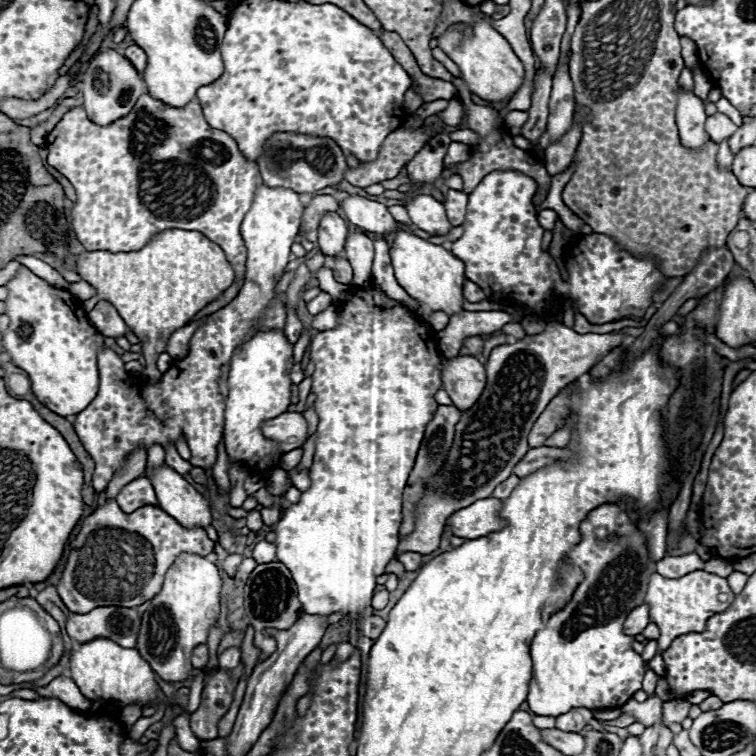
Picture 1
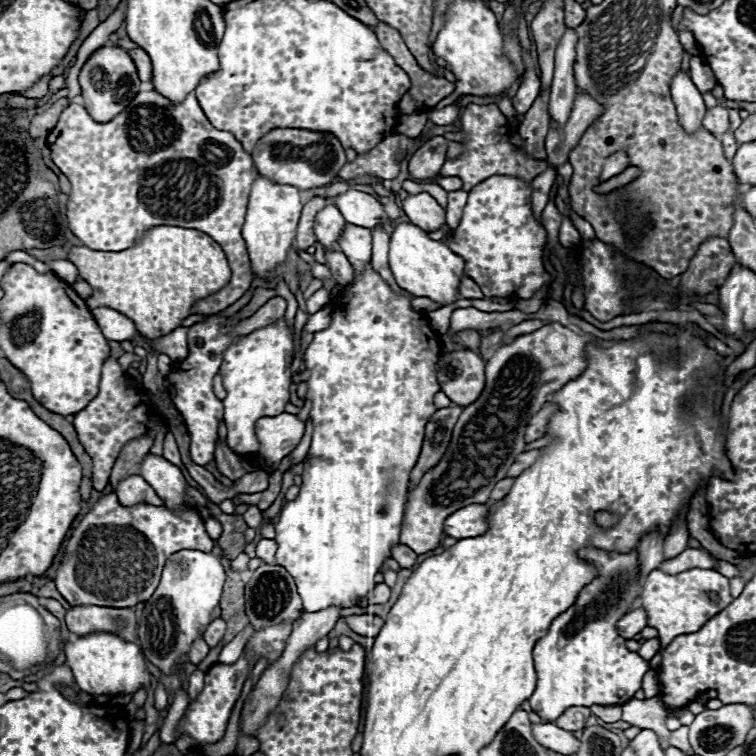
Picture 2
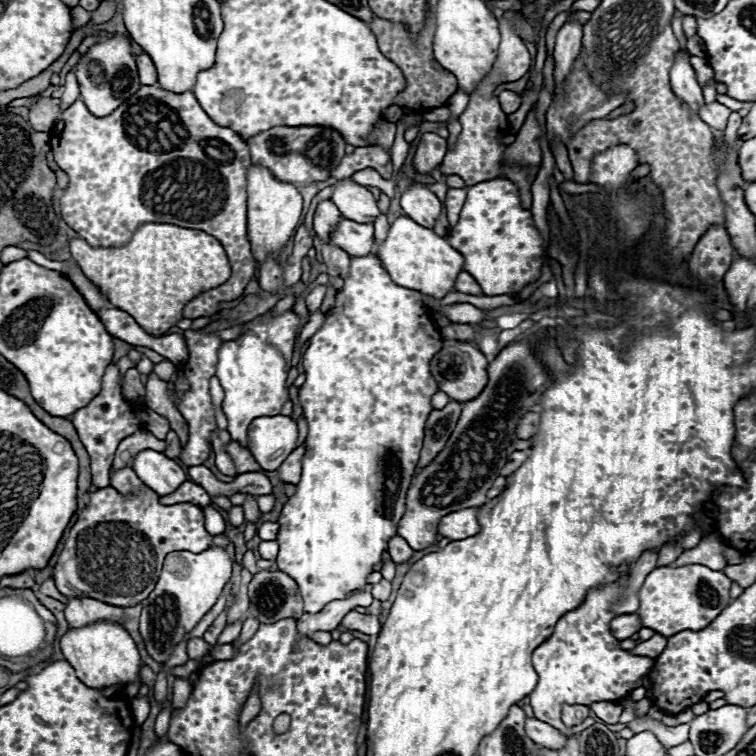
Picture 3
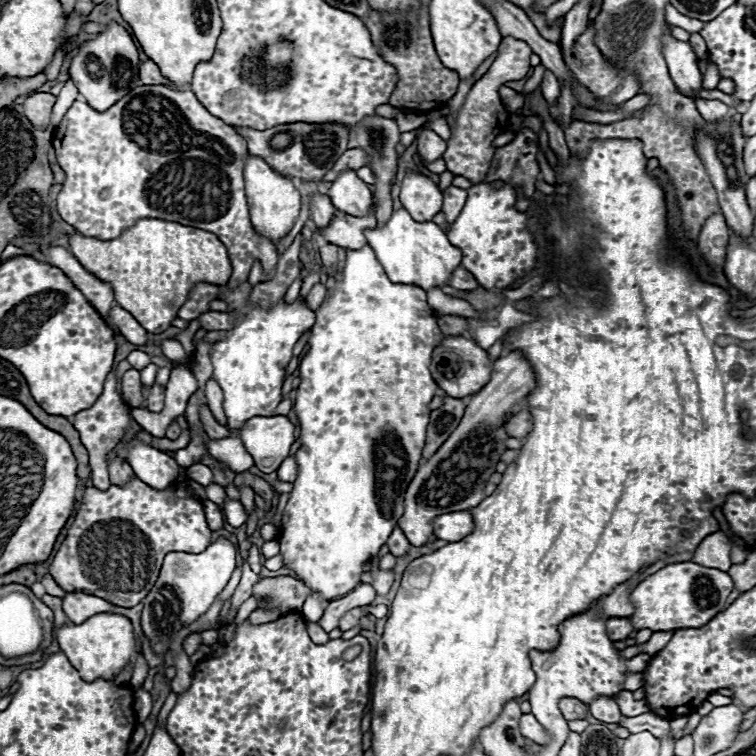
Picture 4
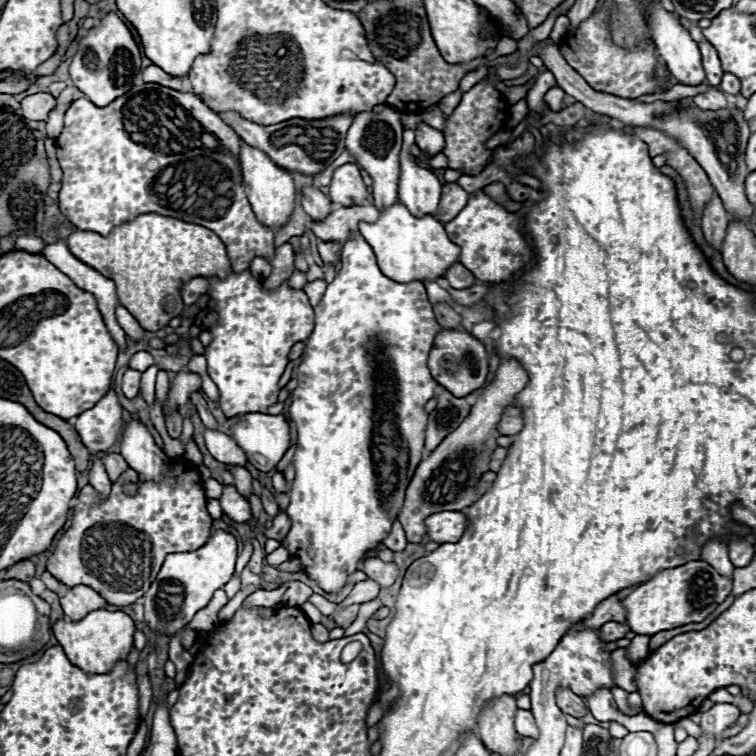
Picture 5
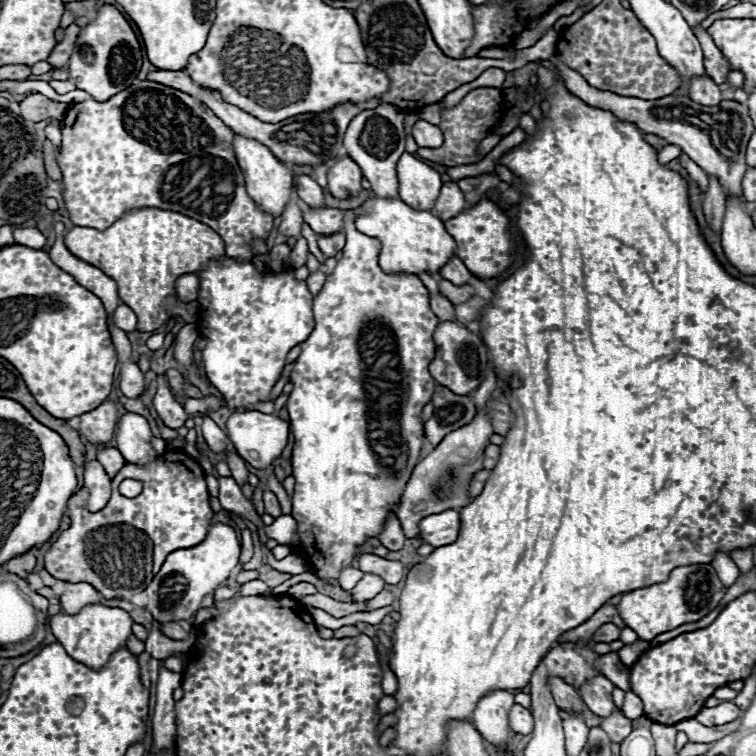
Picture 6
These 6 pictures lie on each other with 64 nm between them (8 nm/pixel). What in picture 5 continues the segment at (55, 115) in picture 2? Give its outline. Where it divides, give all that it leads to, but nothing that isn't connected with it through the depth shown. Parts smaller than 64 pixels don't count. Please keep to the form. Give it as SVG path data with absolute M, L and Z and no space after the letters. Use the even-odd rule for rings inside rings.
M38 92L38 94L26 96L20 104L22 104L22 116L26 120L46 122L50 110L54 110L54 106L56 106L56 100L54 100L54 96L46 94L46 92Z

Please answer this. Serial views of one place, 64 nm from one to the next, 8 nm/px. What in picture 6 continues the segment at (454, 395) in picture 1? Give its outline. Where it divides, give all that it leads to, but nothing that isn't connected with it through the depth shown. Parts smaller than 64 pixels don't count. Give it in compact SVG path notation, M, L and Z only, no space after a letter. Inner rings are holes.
M452 322L452 324L438 324L434 332L434 342L436 342L436 352L430 362L430 374L438 384L464 396L466 392L470 394L484 382L488 358L486 358L486 346L480 336L472 334L466 326Z

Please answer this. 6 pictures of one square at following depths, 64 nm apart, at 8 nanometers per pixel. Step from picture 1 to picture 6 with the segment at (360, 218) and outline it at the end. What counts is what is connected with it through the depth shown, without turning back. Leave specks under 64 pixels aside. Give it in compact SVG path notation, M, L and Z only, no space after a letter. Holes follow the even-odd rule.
M338 156L332 160L328 172L328 190L334 198L346 200L350 196L360 194L362 190L360 180L362 180L362 172L354 160L350 160L348 156Z

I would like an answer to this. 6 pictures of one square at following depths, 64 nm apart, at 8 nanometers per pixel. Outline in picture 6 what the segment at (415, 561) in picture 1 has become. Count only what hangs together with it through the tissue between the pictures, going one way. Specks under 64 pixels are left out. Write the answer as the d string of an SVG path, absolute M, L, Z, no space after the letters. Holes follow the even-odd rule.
M392 514L388 520L386 520L386 526L384 526L384 532L378 536L380 544L386 546L388 550L400 550L406 542L406 536L402 532L402 526L398 522L398 518Z

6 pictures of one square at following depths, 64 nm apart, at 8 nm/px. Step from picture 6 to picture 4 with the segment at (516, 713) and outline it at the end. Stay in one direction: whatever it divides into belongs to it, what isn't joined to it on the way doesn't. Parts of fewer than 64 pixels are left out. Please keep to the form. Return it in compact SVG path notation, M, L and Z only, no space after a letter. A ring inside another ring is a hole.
M522 714L520 732L536 744L548 744L550 742L550 734L544 730L544 726L532 714Z

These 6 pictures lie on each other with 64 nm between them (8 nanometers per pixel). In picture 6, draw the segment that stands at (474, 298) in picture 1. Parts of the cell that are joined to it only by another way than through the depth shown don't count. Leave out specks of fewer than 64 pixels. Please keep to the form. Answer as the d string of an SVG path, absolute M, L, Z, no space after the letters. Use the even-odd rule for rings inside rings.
M456 256L440 270L440 274L444 280L450 280L454 286L468 284L468 280L472 278L472 272L468 272L468 268Z

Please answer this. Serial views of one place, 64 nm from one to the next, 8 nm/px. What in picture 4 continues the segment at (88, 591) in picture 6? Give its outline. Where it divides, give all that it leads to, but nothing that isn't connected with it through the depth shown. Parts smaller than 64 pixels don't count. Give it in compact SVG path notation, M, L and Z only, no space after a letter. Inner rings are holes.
M74 592L74 594L66 594L64 612L72 624L82 624L84 620L88 620L94 614L114 612L114 604L100 600L98 596L92 596L92 594Z

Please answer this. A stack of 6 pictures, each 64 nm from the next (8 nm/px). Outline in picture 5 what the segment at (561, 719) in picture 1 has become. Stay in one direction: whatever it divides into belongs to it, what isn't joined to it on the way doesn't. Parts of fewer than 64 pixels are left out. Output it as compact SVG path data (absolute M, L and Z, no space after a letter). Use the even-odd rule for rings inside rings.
M560 690L556 694L556 700L558 700L558 706L564 714L570 714L574 718L584 718L588 714L588 708L584 704L584 700L580 696L576 696L574 692L568 692L568 690Z

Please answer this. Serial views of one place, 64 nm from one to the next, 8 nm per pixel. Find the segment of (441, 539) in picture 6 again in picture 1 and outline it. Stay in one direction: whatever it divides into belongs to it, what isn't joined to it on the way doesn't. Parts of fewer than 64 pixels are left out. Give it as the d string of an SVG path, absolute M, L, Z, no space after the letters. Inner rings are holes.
M498 498L476 500L474 504L456 510L448 522L454 536L474 540L486 536L488 532L498 532L504 526L508 526L508 522L500 518L500 508L502 508L502 500Z

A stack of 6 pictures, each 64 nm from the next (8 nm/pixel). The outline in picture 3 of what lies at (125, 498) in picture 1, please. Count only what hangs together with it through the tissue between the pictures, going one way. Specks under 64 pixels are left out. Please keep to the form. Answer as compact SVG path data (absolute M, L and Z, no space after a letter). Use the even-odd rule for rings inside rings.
M122 468L118 472L112 472L110 486L114 486L122 496L130 496L130 494L140 492L140 488L144 484L142 484L142 480L136 476L136 472L132 468ZM184 482L174 494L164 496L160 502L166 504L166 506L180 504L180 502L192 502L192 504L196 504L200 508L206 508L212 500L210 500L210 496L206 494L206 490L202 486L198 486L194 482Z

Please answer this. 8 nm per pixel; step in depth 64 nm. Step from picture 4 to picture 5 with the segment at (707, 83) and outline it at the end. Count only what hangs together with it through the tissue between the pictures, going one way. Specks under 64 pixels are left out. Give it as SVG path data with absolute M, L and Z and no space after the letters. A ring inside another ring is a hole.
M704 42L700 46L700 52L702 52L702 66L704 66L704 72L706 72L706 82L710 86L718 86L724 70L720 68L720 60L716 56L716 50L708 42Z

